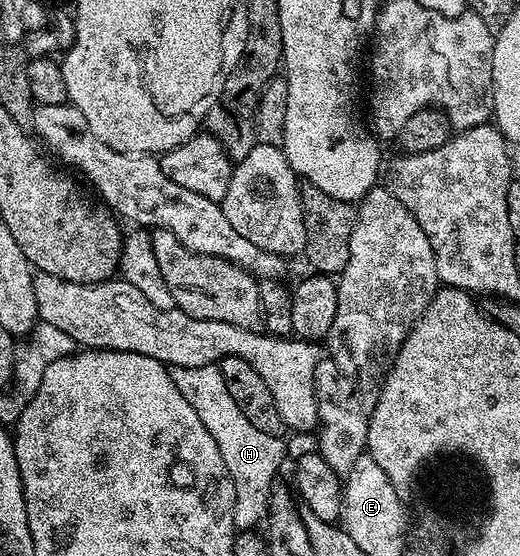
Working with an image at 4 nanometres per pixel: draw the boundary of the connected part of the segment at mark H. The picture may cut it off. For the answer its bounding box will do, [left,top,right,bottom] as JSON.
[172,365,286,530]

